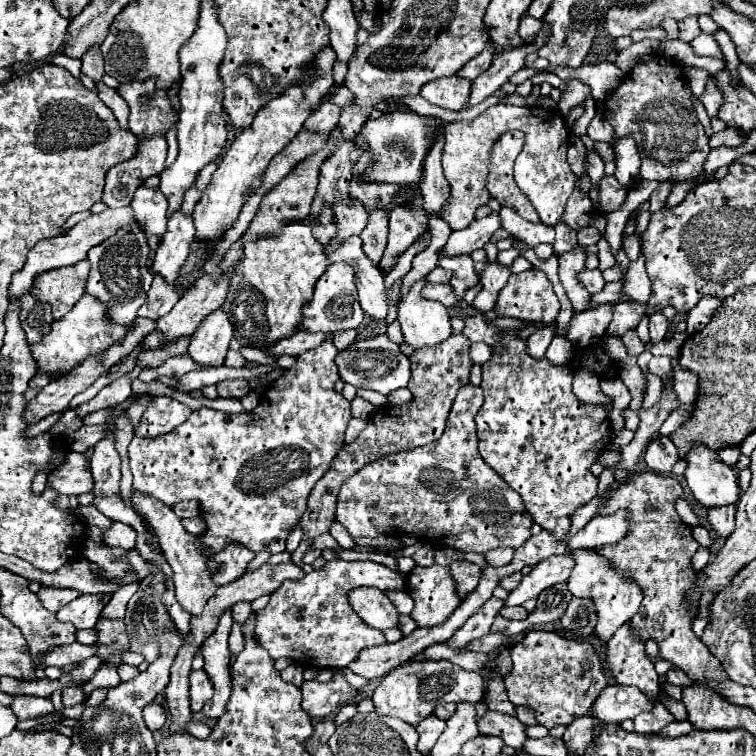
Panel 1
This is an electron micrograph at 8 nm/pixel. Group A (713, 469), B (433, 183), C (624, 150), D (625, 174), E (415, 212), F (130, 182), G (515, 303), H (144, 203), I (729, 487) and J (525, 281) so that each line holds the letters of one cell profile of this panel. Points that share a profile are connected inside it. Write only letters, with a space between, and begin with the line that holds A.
A I
B
C D
E
F
G J
H

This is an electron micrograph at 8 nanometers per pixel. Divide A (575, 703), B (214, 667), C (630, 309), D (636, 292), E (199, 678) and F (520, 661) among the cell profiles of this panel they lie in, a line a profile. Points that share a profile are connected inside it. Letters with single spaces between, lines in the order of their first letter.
A F
B
C
D
E

